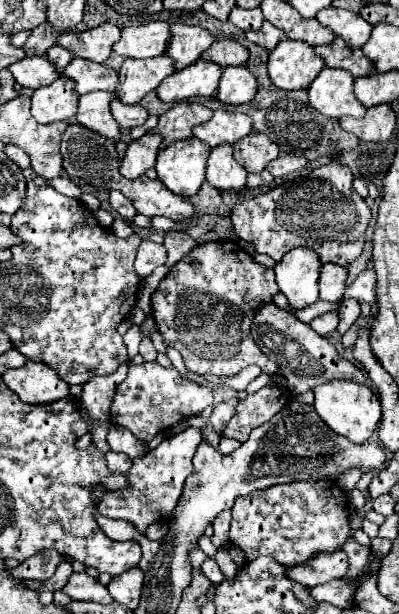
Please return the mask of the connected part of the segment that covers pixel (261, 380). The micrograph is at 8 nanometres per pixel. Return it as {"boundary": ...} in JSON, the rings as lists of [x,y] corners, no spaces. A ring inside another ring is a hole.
{"boundary":[[[260,373],[250,385],[248,385],[248,389],[246,389],[246,393],[256,393],[258,389],[262,389],[262,387],[266,387],[266,385],[270,385],[274,381],[274,375],[268,375],[268,373]]]}

